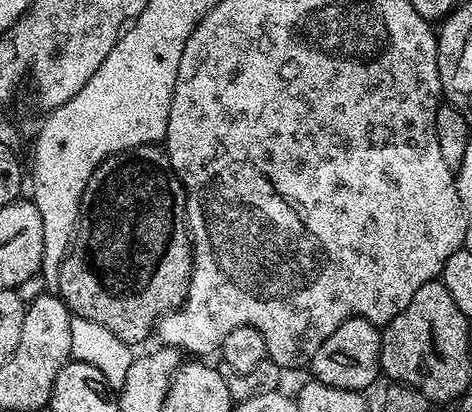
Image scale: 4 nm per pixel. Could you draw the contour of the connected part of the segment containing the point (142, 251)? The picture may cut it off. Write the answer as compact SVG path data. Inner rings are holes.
M138 146L132 150L122 150L113 156L109 156L89 176L89 184L85 184L85 192L81 196L81 208L79 209L79 228L75 232L75 238L71 242L71 248L67 252L67 259L61 264L59 273L59 285L57 293L62 298L67 309L76 318L88 318L101 328L109 328L113 336L117 336L128 344L143 342L147 337L152 337L160 318L178 310L183 305L189 292L191 283L191 234L187 231L187 194L183 190L181 180L169 160L166 149L154 146Z

